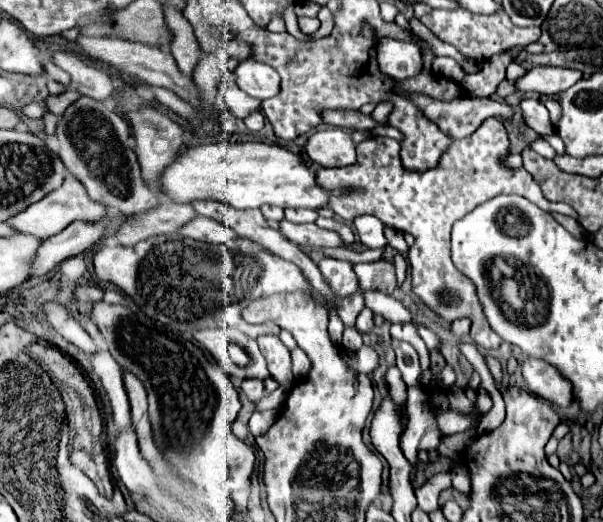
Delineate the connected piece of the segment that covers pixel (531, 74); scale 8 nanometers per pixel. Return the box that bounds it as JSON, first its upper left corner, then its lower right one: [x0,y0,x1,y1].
[514,66,582,94]

